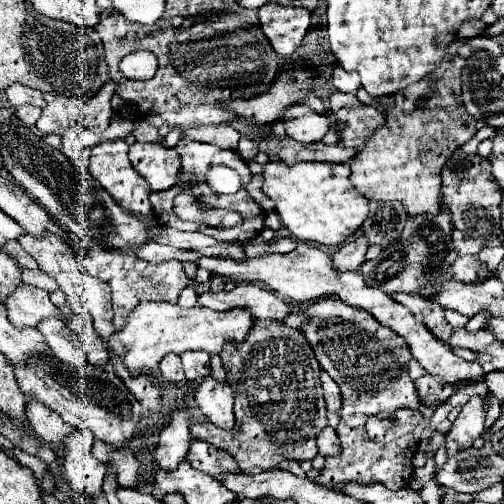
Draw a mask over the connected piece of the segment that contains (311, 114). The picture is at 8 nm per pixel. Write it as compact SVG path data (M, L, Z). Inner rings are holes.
M298 103L286 109L284 127L286 127L288 137L302 143L314 143L314 141L320 141L322 135L328 131L330 121L326 115L312 111L304 103Z

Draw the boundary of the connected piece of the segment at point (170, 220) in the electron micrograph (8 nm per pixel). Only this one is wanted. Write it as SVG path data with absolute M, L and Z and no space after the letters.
M176 183L166 191L152 191L150 193L150 203L152 203L152 211L154 211L156 221L166 227L174 227L174 229L182 229L182 221L172 211L172 199L180 191L180 187L182 187L182 183Z

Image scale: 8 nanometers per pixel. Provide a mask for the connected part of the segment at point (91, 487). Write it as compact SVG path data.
M84 427L74 429L74 433L66 437L64 477L70 487L82 491L92 503L96 503L96 499L104 497L102 481L106 475L106 465L92 455L92 443L94 435Z

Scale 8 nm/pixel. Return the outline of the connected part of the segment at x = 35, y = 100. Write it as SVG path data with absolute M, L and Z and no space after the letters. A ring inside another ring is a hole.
M12 83L12 85L6 89L6 97L8 97L8 101L10 101L14 107L20 107L20 105L26 105L26 103L32 103L32 105L36 105L36 107L44 107L42 91L40 91L40 89L26 87L26 85L20 85L20 83Z

